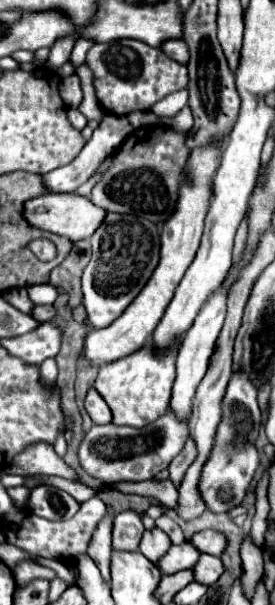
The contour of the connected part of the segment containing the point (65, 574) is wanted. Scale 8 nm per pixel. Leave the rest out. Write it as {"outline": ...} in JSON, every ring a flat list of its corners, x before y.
{"outline":[[34,558,32,562,36,562,36,564,40,564,40,566,46,566,46,568,50,568,50,570,54,570,56,572,56,576,60,578,60,580,64,580,68,586,72,586,72,584,76,584,74,582,74,576,72,576,72,572,62,564,62,562,54,562,54,560,44,560,44,558]]}

